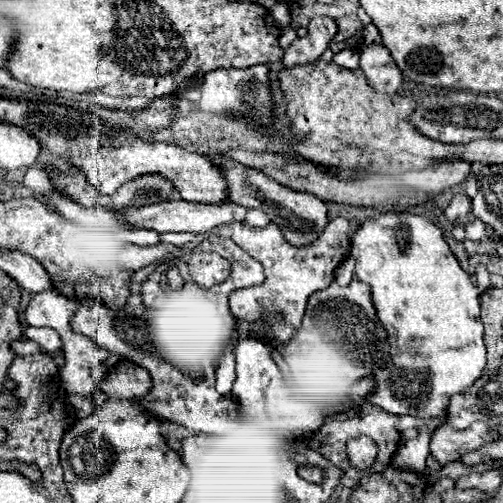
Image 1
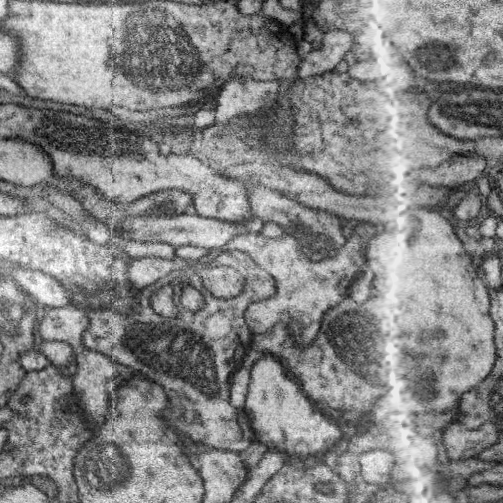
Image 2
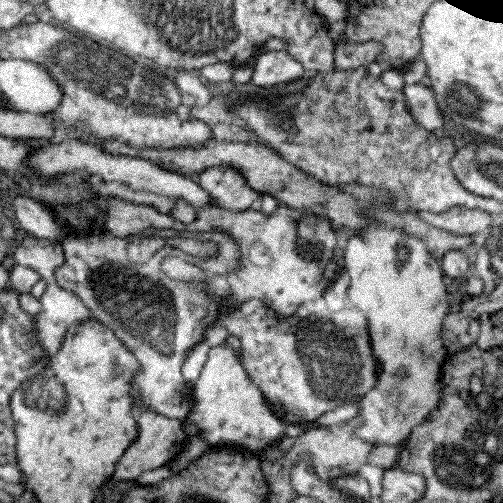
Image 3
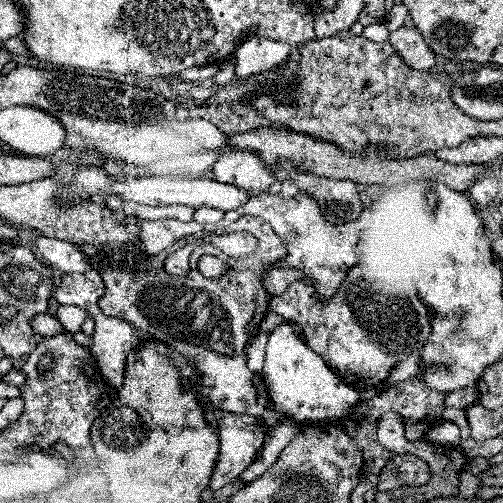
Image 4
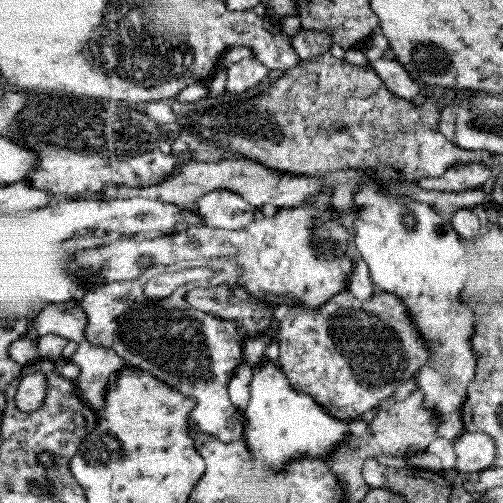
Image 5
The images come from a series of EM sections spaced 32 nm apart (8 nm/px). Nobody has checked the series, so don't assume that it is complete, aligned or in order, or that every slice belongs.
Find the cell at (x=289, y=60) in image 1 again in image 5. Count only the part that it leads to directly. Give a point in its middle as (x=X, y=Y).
(x=307, y=45)

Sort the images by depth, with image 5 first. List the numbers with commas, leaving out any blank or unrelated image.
5, 3, 4, 2, 1

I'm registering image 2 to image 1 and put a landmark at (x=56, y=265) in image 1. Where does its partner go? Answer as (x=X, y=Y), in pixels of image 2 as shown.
(x=71, y=279)

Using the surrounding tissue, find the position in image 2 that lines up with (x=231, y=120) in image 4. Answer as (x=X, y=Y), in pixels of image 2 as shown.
(x=215, y=157)

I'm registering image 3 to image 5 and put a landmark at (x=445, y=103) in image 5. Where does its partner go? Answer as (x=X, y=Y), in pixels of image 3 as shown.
(x=465, y=144)

